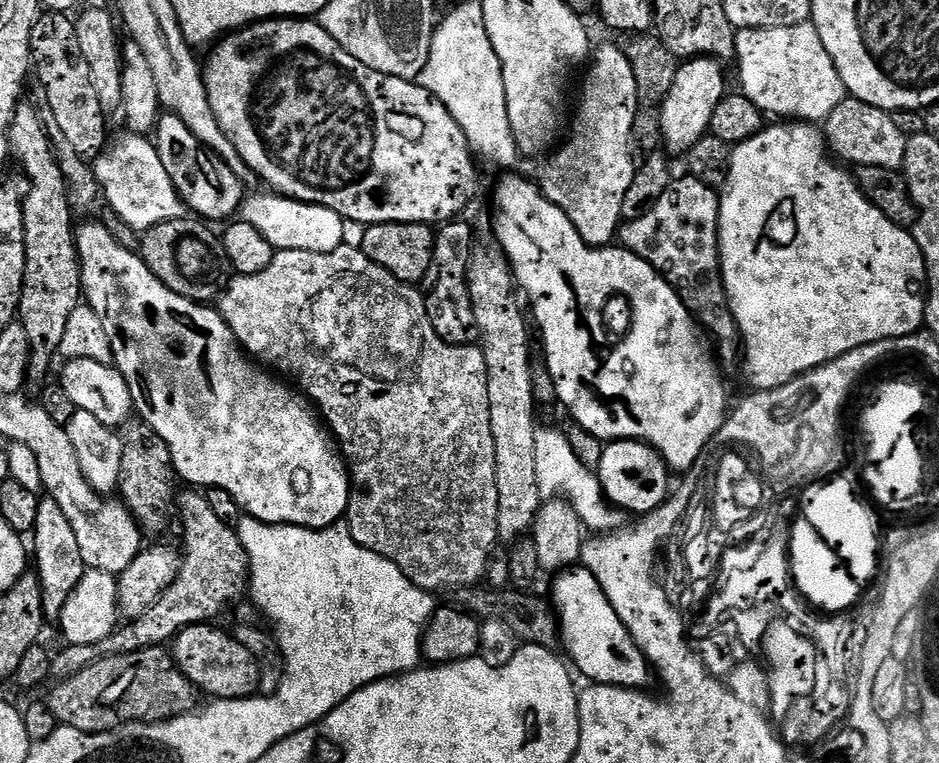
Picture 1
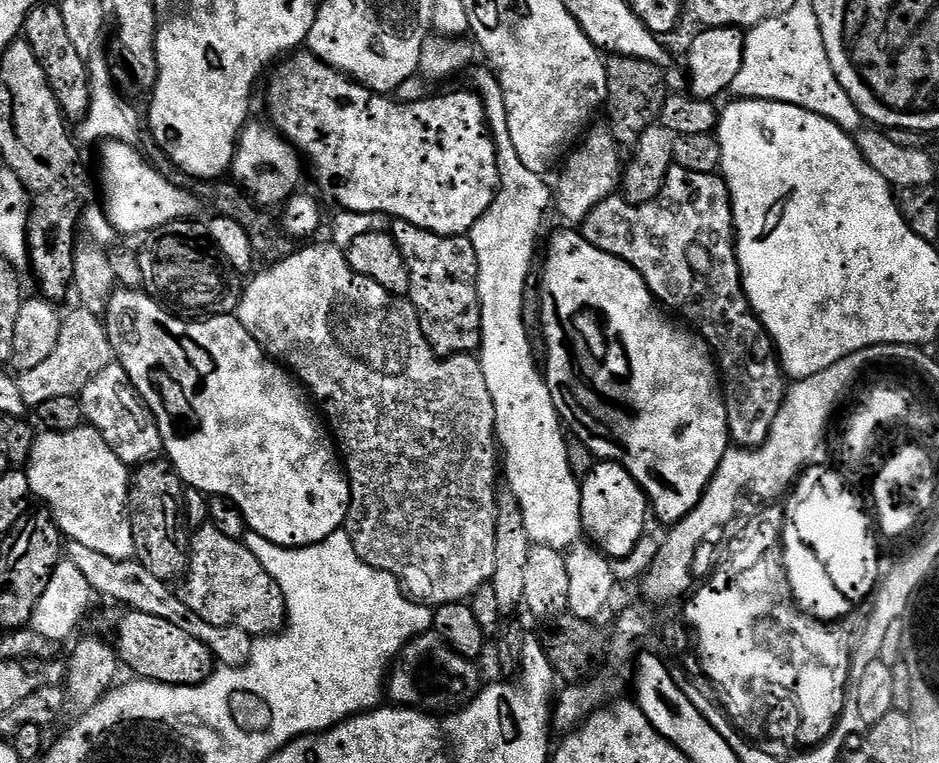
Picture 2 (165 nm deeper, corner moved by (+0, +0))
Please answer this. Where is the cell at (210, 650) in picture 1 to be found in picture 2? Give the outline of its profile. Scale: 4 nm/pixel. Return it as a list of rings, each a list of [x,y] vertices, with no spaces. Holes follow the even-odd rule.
[[[131,610],[123,613],[125,616],[116,624],[116,640],[114,647],[119,663],[124,664],[133,673],[133,677],[142,680],[153,680],[156,684],[177,684],[186,686],[187,684],[200,684],[206,677],[211,676],[214,671],[214,657],[211,650],[198,638],[186,634],[174,622],[166,622],[166,618],[154,618],[154,614],[142,614]]]

